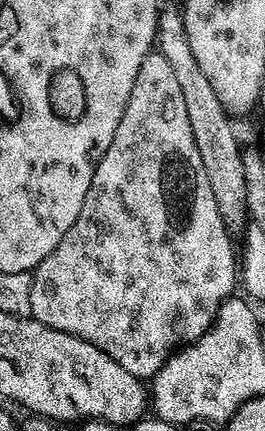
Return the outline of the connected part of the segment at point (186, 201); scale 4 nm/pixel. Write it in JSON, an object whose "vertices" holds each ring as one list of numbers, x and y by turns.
{"vertices":[[153,52,142,64,142,72,138,72,134,92,130,92,130,104,126,104,126,116,122,116,122,124,118,124,118,132,114,132,114,144,110,144,110,148,97,161,92,187,74,228,66,232,62,244,58,244,58,248,54,248,54,252,50,252,50,256,46,256,44,263,34,272,31,317,50,328,73,334,76,338,94,344,136,378,151,380,168,362,177,347,195,342,212,327,221,306,233,297,235,290,232,289,238,286,238,250,237,247,236,250,232,247,232,238,228,233,230,227,220,210,215,188,198,148,198,140,194,138,190,108,186,104,182,80,178,72,174,72,174,64,170,64,164,54]]}

